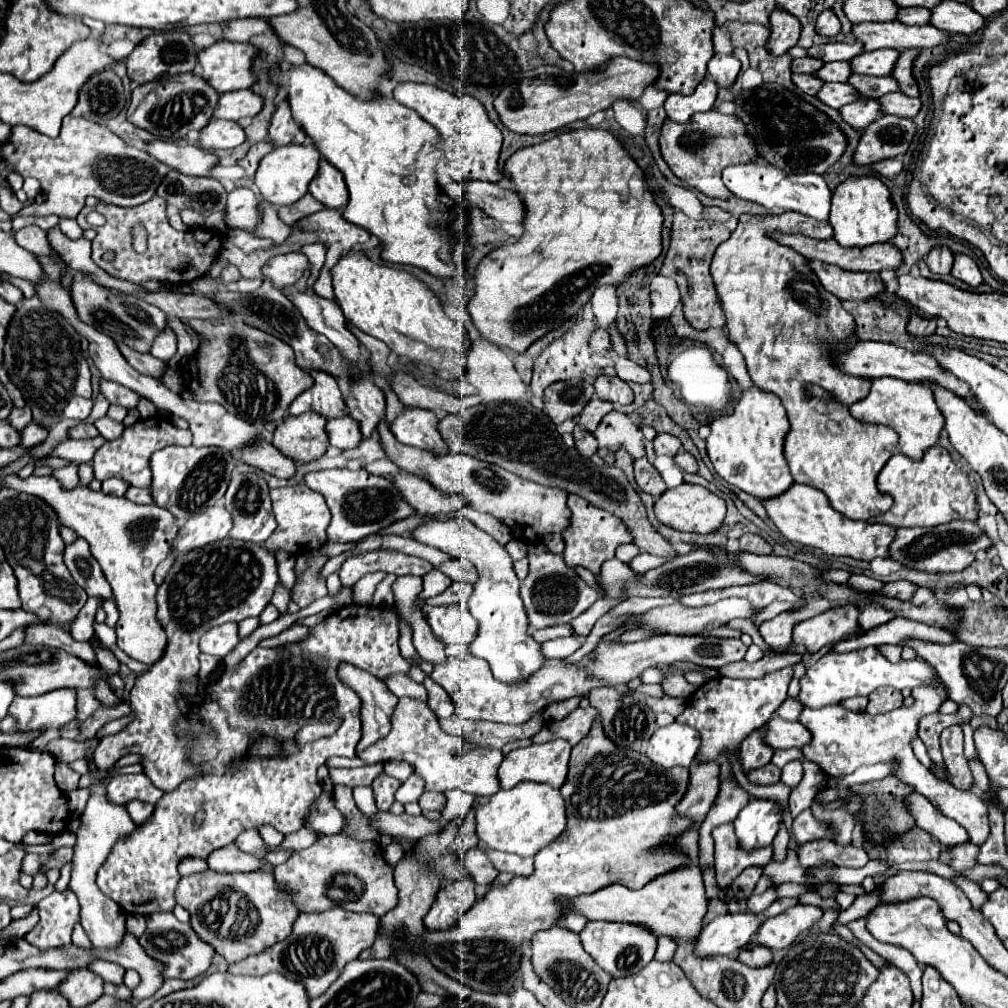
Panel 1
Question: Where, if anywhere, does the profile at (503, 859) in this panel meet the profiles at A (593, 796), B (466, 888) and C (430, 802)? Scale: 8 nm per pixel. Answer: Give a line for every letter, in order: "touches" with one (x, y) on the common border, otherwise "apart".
A: touches (532, 871)
B: apart
C: apart

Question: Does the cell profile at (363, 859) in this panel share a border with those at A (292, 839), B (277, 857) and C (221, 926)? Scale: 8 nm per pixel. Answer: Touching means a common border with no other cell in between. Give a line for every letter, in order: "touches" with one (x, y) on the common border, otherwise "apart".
A: touches (307, 846)
B: touches (284, 862)
C: touches (286, 889)

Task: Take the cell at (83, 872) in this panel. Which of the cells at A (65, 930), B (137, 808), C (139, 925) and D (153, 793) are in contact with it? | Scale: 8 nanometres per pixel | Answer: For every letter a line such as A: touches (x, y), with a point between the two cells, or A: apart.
A: touches (78, 902)
B: touches (130, 817)
C: touches (125, 922)
D: touches (110, 802)

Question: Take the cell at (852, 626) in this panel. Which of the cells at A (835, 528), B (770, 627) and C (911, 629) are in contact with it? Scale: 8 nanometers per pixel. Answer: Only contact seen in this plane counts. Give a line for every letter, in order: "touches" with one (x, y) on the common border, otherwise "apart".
A: apart
B: touches (810, 617)
C: touches (847, 638)

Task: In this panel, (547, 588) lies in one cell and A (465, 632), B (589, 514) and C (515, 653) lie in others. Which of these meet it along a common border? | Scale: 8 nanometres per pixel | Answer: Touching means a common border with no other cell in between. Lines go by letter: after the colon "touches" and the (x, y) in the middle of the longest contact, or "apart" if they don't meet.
A: apart
B: touches (565, 562)
C: touches (523, 606)

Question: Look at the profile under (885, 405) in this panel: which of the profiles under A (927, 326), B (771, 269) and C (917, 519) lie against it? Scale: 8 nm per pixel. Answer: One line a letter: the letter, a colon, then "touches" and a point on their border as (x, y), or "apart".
A: apart
B: touches (872, 423)
C: touches (915, 458)

